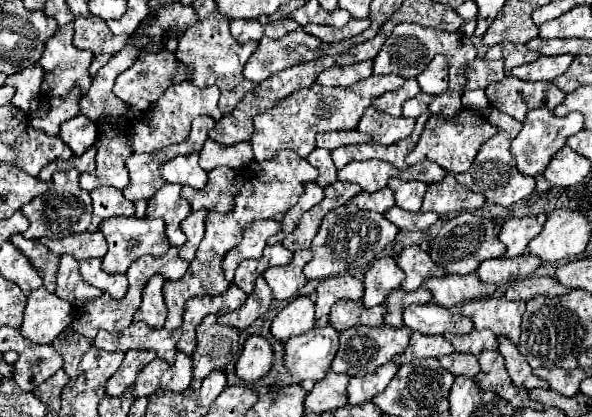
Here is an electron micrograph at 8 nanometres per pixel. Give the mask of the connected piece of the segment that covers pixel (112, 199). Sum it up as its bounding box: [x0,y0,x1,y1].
[88,188,136,232]

